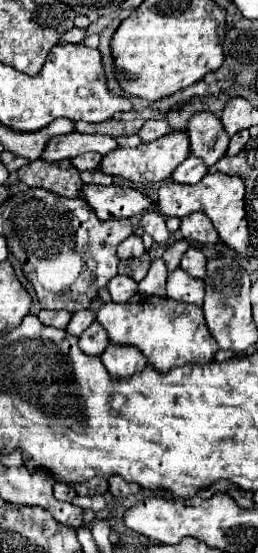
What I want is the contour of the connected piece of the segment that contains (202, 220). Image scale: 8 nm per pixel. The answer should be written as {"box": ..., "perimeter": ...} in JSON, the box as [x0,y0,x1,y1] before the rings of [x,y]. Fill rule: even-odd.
{"box":[181,213,217,243],"perimeter":[[[191,213],[181,219],[181,235],[185,239],[197,241],[197,243],[217,243],[217,231],[213,229],[213,223],[205,213]]]}

